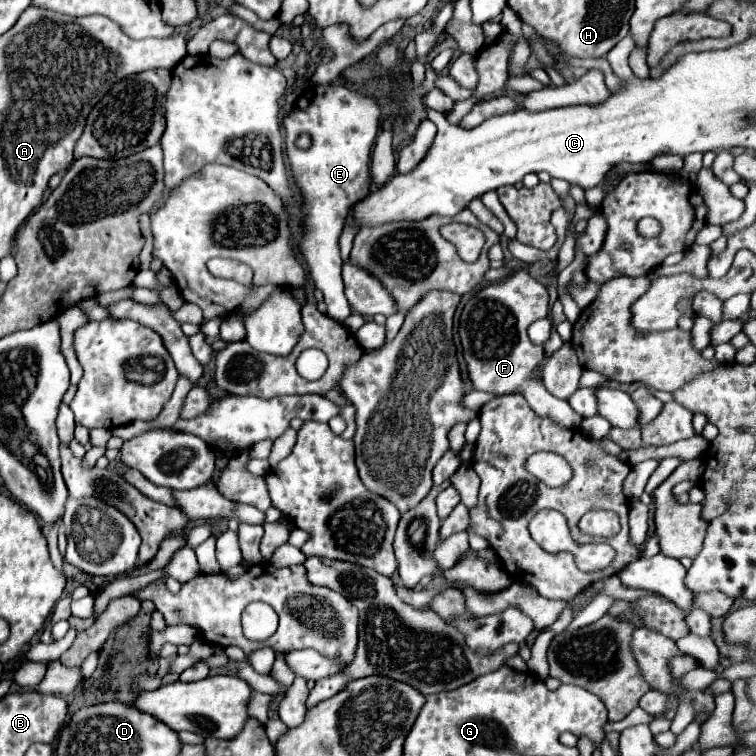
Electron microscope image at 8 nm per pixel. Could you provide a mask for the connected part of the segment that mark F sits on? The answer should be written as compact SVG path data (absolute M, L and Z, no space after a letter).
M518 270L506 280L482 288L464 306L458 328L468 378L474 390L484 390L498 396L508 392L522 392L522 396L538 416L549 417L562 426L575 429L579 427L582 417L567 401L552 396L544 388L542 380L536 378L536 368L544 360L544 350L530 342L526 330L532 322L546 316L548 292L530 276L528 270Z

